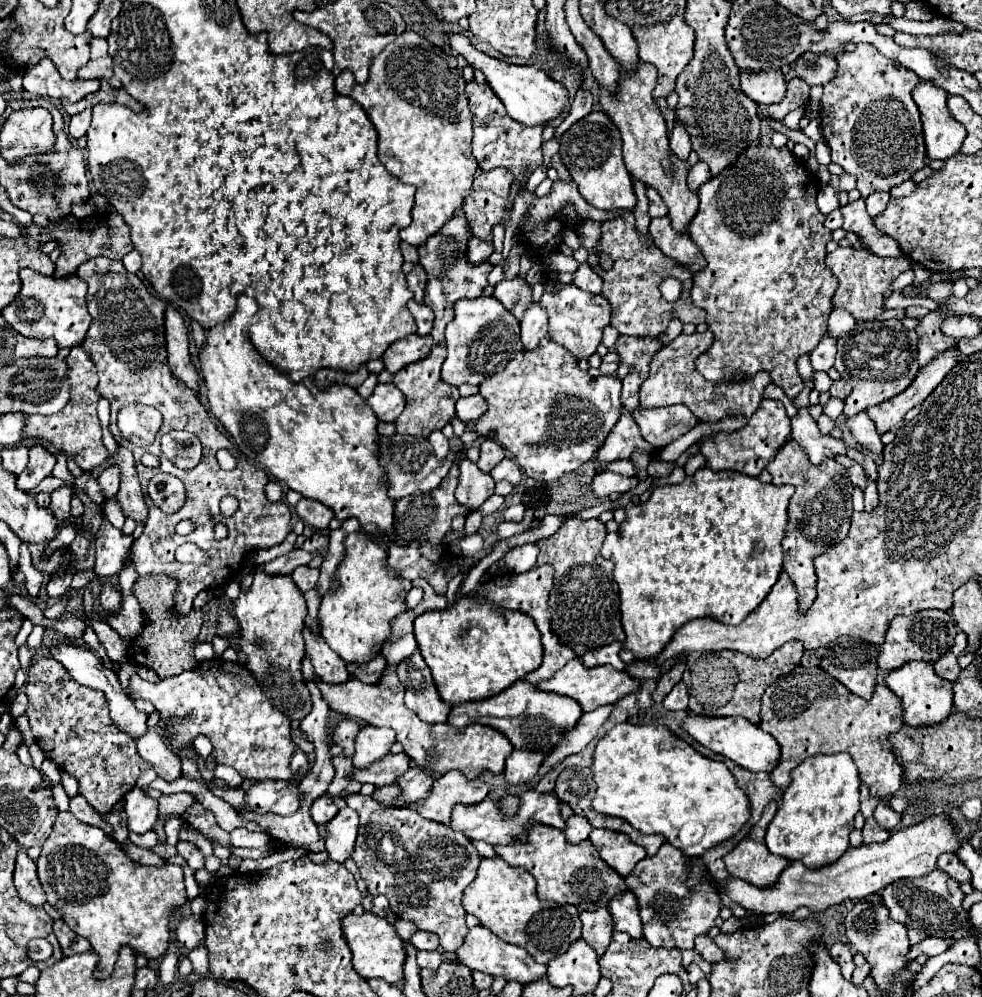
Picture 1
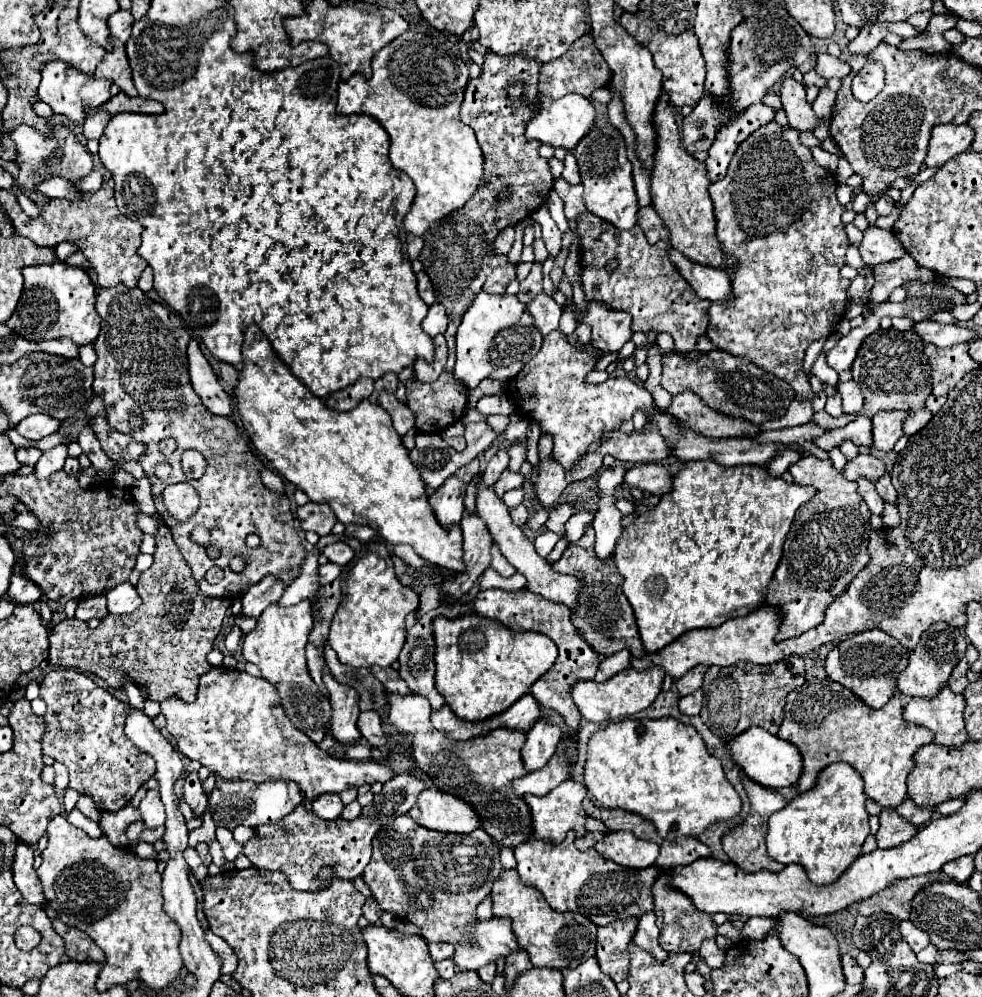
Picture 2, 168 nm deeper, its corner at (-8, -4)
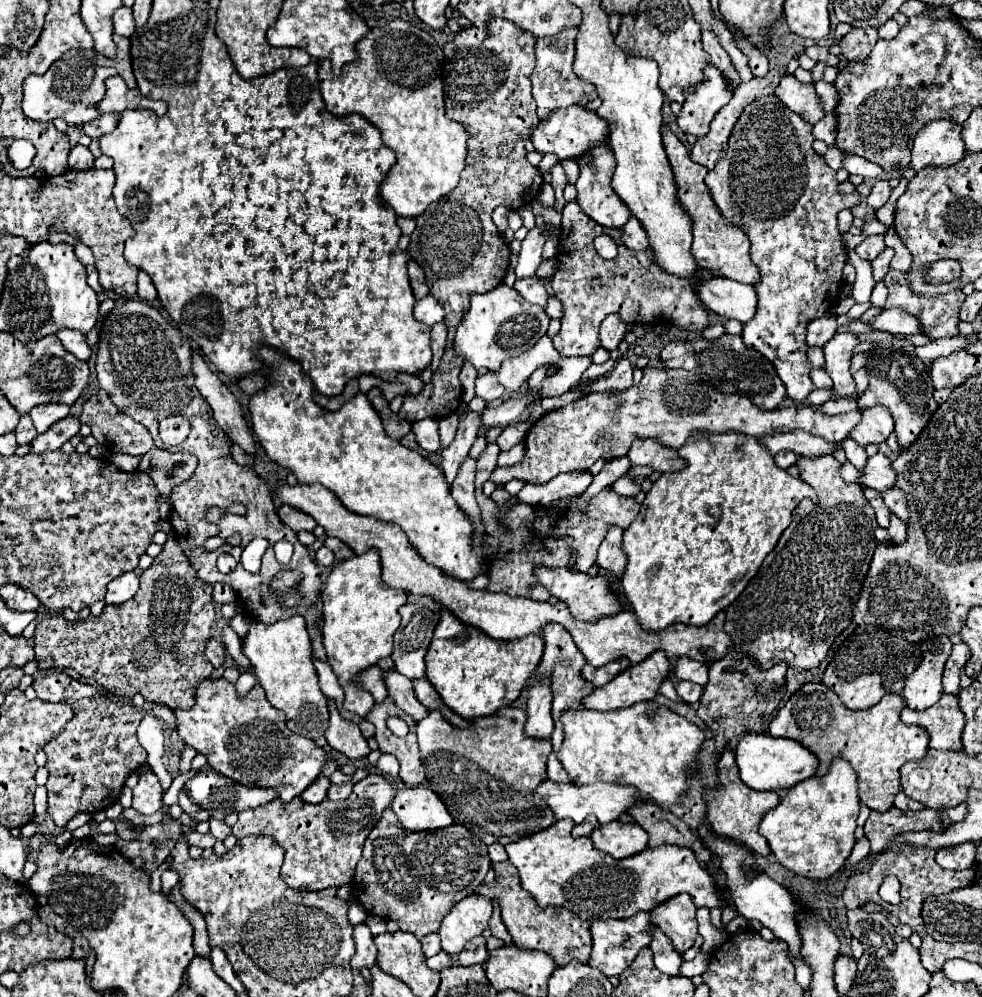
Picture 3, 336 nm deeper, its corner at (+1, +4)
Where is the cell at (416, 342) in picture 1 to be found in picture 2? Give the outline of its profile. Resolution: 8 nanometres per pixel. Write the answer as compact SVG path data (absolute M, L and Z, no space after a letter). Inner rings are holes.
M440 334L438 338L434 338L434 346L436 346L434 364L426 364L424 360L420 360L412 368L420 382L434 382L434 380L438 380L438 376L442 374L442 370L446 366L446 338Z

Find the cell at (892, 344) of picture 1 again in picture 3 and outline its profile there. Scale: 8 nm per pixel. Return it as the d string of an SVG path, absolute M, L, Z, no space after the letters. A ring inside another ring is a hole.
M871 332L871 334L867 334L865 342L873 344L873 348L869 350L869 358L867 358L865 366L863 366L863 368L869 370L869 386L857 398L857 406L859 406L860 410L875 406L875 404L885 406L891 412L893 420L895 420L895 434L897 434L899 446L907 448L909 444L915 442L915 438L919 436L923 426L929 422L929 416L937 410L937 402L933 400L933 384L931 384L931 378L927 374L927 366L923 364L921 358L917 358L915 346L907 338L895 338L893 334L887 334L887 332Z

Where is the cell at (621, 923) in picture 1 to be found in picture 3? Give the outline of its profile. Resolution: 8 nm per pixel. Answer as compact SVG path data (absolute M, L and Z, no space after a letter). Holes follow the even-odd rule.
M649 930L649 934L653 934L653 940L649 944L649 948L653 950L655 954L655 966L665 972L665 974L671 974L671 976L677 976L679 974L679 966L683 962L681 954L673 950L671 942L663 936L663 932L659 930Z

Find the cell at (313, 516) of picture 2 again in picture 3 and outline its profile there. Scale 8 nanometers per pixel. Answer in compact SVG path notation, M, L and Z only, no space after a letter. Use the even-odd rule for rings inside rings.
M283 504L281 508L279 508L279 516L281 516L281 522L285 524L285 526L289 526L291 530L313 530L315 526L317 526L317 522L309 516L309 514L305 514L305 512L301 512L301 510L297 510L297 508L291 508L289 504Z

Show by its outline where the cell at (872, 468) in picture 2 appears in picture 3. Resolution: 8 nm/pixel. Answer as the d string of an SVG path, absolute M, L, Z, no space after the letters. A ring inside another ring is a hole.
M881 452L871 456L865 462L865 468L861 468L859 482L863 486L875 488L877 492L895 486L895 472L891 470L891 460L885 454L881 454Z

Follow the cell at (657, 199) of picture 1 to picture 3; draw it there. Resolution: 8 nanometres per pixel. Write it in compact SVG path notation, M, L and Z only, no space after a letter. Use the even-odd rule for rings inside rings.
M631 216L629 222L623 226L623 242L627 248L633 250L647 250L649 240L643 224L637 220L637 216Z

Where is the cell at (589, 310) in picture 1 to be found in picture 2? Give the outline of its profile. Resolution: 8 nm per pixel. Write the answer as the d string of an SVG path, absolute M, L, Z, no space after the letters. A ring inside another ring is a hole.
M588 302L584 324L592 326L592 346L602 352L618 352L632 338L632 320L626 312L608 312Z

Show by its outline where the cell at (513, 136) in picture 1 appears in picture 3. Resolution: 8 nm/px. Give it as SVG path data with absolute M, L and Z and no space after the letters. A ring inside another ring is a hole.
M493 20L489 32L475 26L465 28L453 42L445 44L445 108L449 118L465 126L469 132L469 144L461 182L449 196L433 202L415 218L417 228L411 234L409 254L423 268L431 294L445 308L443 322L449 330L445 356L441 358L437 372L433 372L431 382L425 384L417 396L403 398L401 414L411 422L423 418L441 420L457 412L463 394L459 384L463 360L455 356L453 346L449 344L453 342L459 318L469 308L469 296L473 292L483 294L497 288L497 284L503 282L509 262L509 246L499 236L491 212L497 206L517 210L521 204L535 200L543 186L539 168L531 166L525 158L525 140L529 138L531 128L539 124L529 80L535 68L533 46L535 38L509 20Z

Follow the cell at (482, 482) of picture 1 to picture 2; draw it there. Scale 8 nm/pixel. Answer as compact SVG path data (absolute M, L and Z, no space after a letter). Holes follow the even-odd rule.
M480 484L478 496L476 496L476 512L478 512L478 516L486 522L486 526L488 526L488 530L490 530L496 546L502 550L502 554L506 556L506 560L508 560L518 572L522 572L522 574L526 576L526 580L528 580L526 588L528 588L530 592L540 594L540 596L546 598L546 600L566 604L570 610L572 610L572 608L578 608L578 594L580 594L580 588L582 588L582 580L578 580L576 576L566 576L566 574L560 574L560 572L552 570L550 564L536 554L534 544L524 536L522 528L518 528L518 526L512 522L506 504L494 494L492 488L484 488L484 486Z

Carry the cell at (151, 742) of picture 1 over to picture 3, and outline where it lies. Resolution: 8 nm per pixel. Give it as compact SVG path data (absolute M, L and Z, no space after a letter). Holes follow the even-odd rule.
M185 788L179 792L179 806L183 808L183 812L187 812L187 814L189 814L193 820L197 820L197 822L209 820L209 812L205 812L201 806L197 806L195 802L191 802L189 796L187 796L187 792L185 792Z

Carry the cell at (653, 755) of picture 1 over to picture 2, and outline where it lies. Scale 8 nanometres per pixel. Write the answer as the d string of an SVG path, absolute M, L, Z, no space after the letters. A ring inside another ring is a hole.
M622 718L596 730L588 740L584 786L588 798L604 808L622 808L650 818L662 838L698 836L712 822L734 818L742 806L740 796L724 776L720 760L706 750L704 740L694 726L682 724L676 718Z

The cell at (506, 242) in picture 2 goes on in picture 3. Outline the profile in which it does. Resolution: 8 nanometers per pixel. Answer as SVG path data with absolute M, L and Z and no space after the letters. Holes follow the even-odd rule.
M497 206L495 210L493 210L493 222L495 222L495 226L497 226L497 230L503 234L505 232L505 228L507 228L507 208L505 206Z

